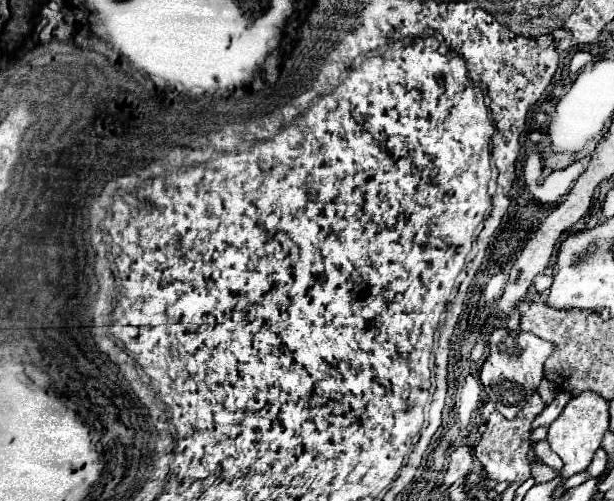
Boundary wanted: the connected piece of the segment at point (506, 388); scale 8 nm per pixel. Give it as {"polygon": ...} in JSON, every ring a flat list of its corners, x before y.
{"polygon":[[497,328,489,338,489,358,481,368,481,382,489,394,489,400,495,402,497,410,513,420,525,406,525,402,537,392,543,380,545,360,555,352,553,342,543,340,529,332,513,332,509,328]]}

